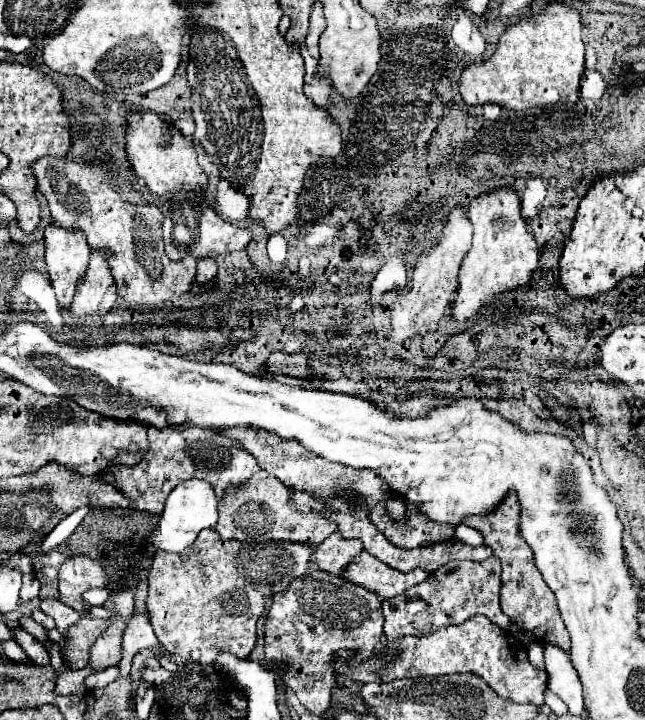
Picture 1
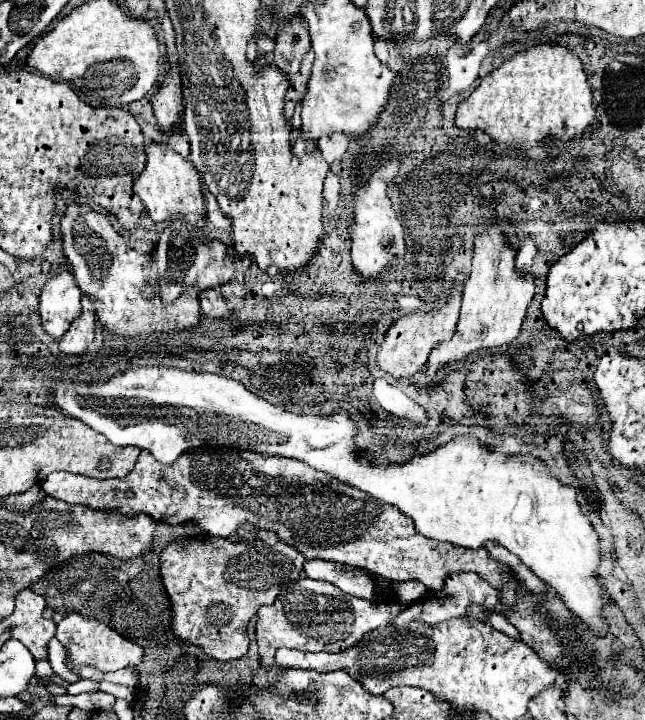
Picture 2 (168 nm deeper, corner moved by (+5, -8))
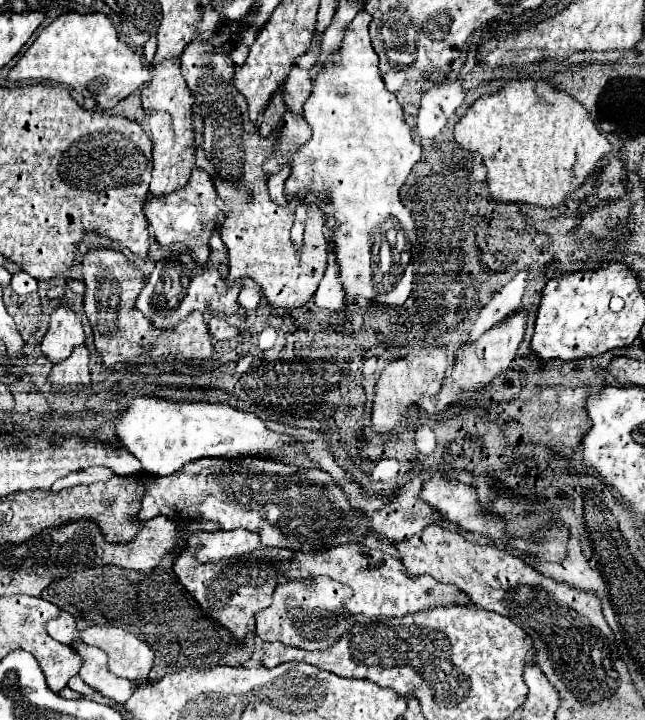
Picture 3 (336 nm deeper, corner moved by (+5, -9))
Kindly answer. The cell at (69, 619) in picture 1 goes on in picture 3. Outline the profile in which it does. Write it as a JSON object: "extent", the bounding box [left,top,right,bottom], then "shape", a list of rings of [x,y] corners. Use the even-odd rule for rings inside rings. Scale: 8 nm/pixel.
{"extent":[81,627,153,683],"shape":[[[89,627],[81,631],[81,639],[87,645],[95,645],[109,655],[109,671],[129,681],[147,683],[153,667],[153,651],[137,639],[133,633],[121,627]]]}

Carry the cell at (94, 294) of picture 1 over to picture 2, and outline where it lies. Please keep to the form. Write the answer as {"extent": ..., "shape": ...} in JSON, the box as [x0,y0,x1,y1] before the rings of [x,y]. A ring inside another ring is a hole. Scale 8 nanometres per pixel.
{"extent":[59,294,97,354],"shape":[[[83,294],[81,306],[83,306],[81,318],[75,318],[73,326],[59,340],[59,350],[63,354],[81,354],[81,352],[85,352],[89,348],[89,344],[95,338],[97,312],[93,310],[93,300]]]}

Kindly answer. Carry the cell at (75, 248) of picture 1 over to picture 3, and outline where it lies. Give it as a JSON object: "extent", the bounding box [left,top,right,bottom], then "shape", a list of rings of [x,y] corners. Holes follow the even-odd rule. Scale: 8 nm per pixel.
{"extent":[41,305,85,365],"shape":[[[59,305],[51,313],[49,331],[41,343],[41,351],[51,365],[61,363],[77,345],[85,343],[85,333],[79,317],[69,309],[69,305]]]}

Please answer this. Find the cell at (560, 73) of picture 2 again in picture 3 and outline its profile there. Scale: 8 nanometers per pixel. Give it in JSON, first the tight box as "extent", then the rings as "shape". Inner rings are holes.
{"extent":[455,81,611,209],"shape":[[[511,81],[499,93],[481,97],[455,125],[455,141],[459,147],[481,155],[487,167],[491,201],[525,203],[543,209],[563,205],[565,197],[581,187],[595,173],[597,163],[611,151],[611,143],[597,131],[589,113],[547,81]]]}

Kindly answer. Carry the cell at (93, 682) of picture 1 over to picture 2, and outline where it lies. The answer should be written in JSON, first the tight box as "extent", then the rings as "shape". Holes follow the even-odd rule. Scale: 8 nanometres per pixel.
{"extent":[99,682,135,703],"shape":[[[101,682],[101,684],[99,684],[99,690],[101,690],[101,692],[107,692],[107,694],[113,694],[115,698],[125,699],[129,703],[132,703],[135,699],[135,690],[124,685]]]}

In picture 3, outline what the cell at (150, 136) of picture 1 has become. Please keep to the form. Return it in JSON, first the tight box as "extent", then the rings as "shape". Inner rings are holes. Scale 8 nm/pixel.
{"extent":[143,169,223,265],"shape":[[[193,169],[191,177],[183,189],[179,189],[171,195],[165,195],[165,197],[147,199],[143,203],[143,209],[145,209],[145,217],[151,225],[153,237],[157,239],[159,245],[167,245],[167,247],[183,245],[199,265],[207,263],[209,251],[211,251],[209,239],[211,239],[211,233],[223,215],[221,199],[217,195],[213,179],[207,171]]]}

